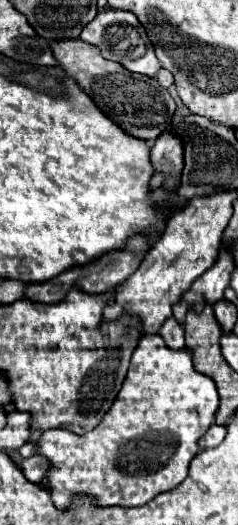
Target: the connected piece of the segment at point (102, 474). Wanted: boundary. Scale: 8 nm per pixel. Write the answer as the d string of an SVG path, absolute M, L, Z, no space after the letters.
M160 335L142 337L134 349L126 381L98 427L84 435L66 429L50 429L40 437L38 453L48 457L52 463L52 469L42 483L52 491L54 505L66 509L74 493L88 493L96 495L98 503L104 507L136 507L148 503L158 493L174 489L188 477L188 465L198 453L196 441L214 423L218 401L216 383L194 369L192 353L188 353L188 349L168 349Z

